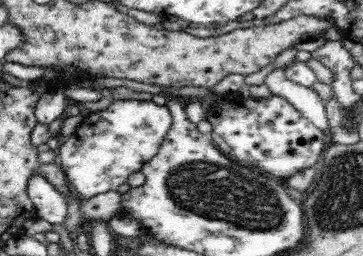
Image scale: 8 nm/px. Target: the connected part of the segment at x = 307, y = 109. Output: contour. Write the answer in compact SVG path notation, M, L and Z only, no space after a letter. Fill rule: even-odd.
M273 71L264 81L270 89L270 93L280 95L293 104L293 107L303 114L310 122L319 129L326 130L329 127L326 104L323 99L313 90L286 79L284 71Z

